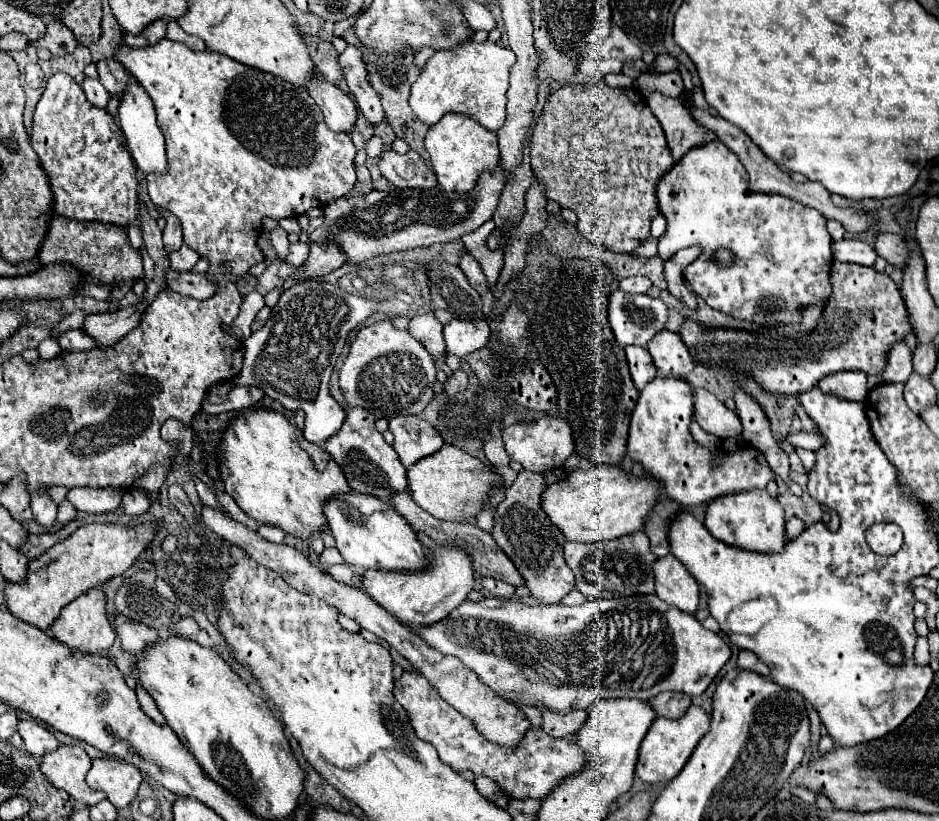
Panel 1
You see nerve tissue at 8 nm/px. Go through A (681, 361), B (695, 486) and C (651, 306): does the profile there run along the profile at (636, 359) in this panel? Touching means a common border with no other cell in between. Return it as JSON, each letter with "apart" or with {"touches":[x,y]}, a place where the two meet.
{"A":{"touches":[651,359]},"B":{"touches":[648,383]},"C":{"touches":[634,344]}}

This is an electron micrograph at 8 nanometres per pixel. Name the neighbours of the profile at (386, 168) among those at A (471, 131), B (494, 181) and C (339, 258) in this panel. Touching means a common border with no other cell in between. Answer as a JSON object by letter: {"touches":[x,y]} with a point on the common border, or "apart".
{"A":{"touches":[434,176]},"B":{"touches":[416,188]},"C":"apart"}

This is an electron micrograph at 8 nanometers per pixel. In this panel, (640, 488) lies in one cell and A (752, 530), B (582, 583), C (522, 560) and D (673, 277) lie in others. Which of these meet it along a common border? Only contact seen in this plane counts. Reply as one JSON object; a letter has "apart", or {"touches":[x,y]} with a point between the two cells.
{"A":"apart","B":{"touches":[602,541]},"C":{"touches":[548,517]},"D":"apart"}

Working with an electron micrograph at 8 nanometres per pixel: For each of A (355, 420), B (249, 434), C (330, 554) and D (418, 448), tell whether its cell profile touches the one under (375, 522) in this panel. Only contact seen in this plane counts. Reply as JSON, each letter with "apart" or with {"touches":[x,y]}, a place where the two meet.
{"A":{"touches":[370,494]},"B":{"touches":[329,498]},"C":{"touches":[341,554]},"D":"apart"}

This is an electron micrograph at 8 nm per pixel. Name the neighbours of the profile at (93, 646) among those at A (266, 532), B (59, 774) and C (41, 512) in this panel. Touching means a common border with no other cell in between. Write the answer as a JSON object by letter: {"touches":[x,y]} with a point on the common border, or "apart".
{"A":"apart","B":"apart","C":"apart"}

